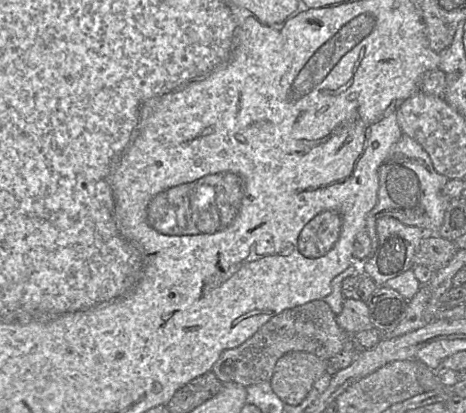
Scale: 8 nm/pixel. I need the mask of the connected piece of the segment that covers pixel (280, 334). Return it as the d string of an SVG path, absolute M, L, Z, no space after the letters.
M314 300L287 309L272 317L241 345L224 350L211 372L223 383L244 387L270 381L277 361L287 353L302 351L328 360L350 345L350 334L337 323L337 316L323 300Z

